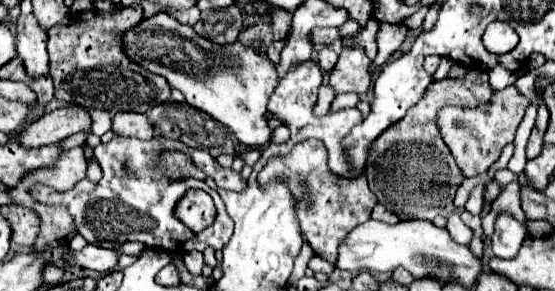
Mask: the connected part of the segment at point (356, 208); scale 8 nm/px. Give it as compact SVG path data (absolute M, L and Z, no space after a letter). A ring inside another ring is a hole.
M303 139L287 155L271 157L263 171L285 171L287 185L301 181L309 187L309 193L305 193L301 201L297 201L297 219L301 223L301 233L317 257L335 265L339 241L343 241L343 237L347 237L347 233L359 223L365 223L377 203L377 197L367 185L367 177L361 175L347 181L333 175L327 169L327 151L319 139Z

